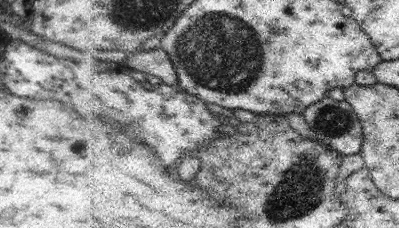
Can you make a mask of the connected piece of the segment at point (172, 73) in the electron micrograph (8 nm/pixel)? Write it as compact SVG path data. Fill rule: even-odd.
M164 47L153 50L141 50L132 55L119 56L125 65L131 68L161 78L165 83L173 86L181 85L180 72L172 60L172 55Z

